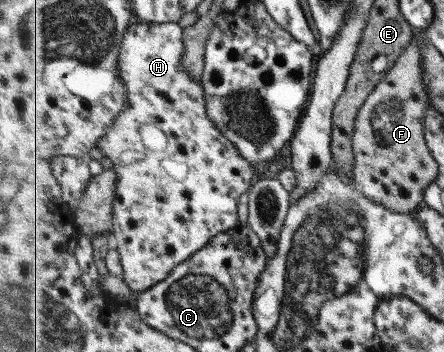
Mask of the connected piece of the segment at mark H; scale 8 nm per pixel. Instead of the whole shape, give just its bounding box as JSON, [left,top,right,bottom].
[96,20,257,293]

